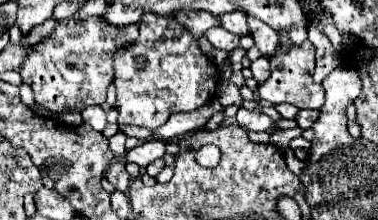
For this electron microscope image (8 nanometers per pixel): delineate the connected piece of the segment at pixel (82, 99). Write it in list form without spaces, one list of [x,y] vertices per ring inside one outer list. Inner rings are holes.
[[[74,16],[58,20],[54,32],[30,48],[30,56],[26,56],[26,60],[22,62],[22,68],[20,68],[22,82],[32,86],[36,104],[40,104],[52,112],[74,112],[74,110],[82,112],[88,106],[104,104],[106,88],[114,80],[114,66],[112,66],[114,54],[116,54],[116,50],[130,46],[130,42],[136,42],[138,36],[138,25],[112,26],[112,24],[106,24],[106,20],[102,20],[100,16],[92,16],[88,20],[76,20]]]

